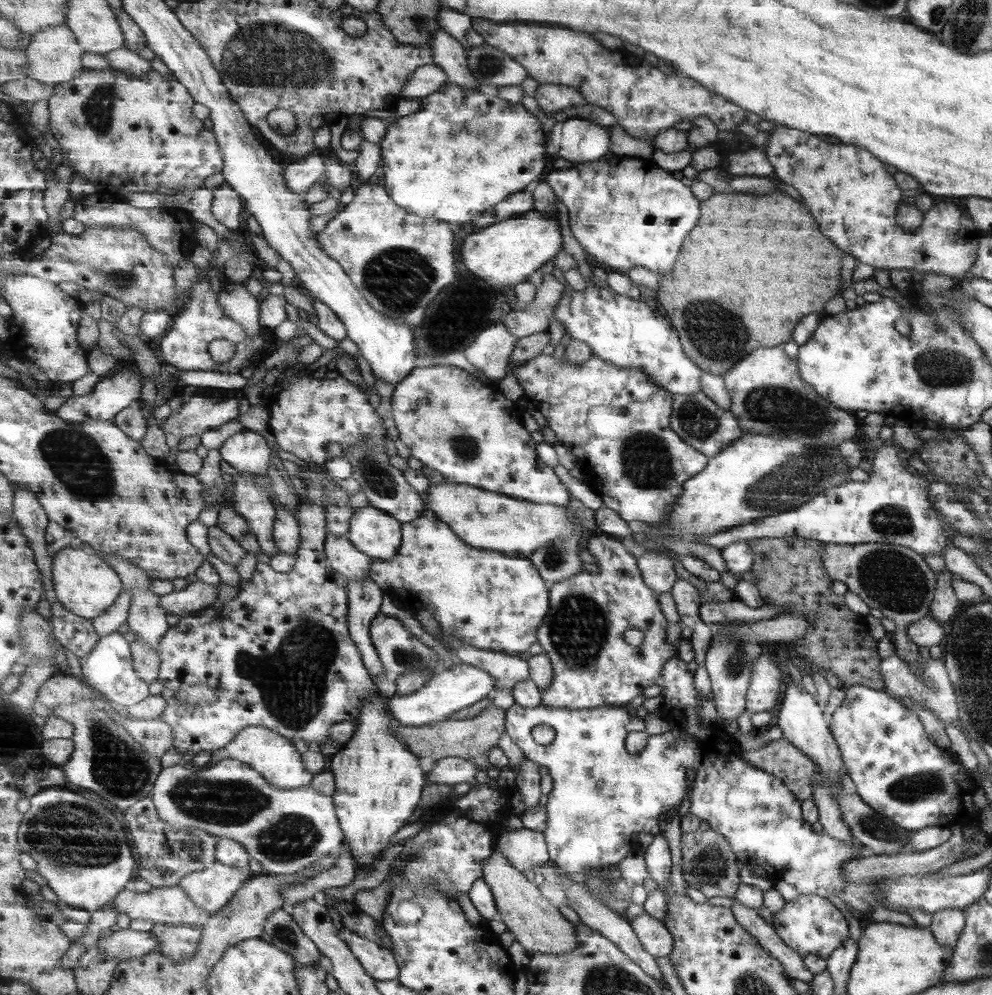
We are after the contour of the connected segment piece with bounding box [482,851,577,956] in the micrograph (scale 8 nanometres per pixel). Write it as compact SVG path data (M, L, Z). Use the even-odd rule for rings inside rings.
M499 851L491 853L485 860L485 872L482 878L492 888L501 920L529 956L569 952L577 946L576 926L544 895L531 875L521 873L519 869L509 864L504 853Z

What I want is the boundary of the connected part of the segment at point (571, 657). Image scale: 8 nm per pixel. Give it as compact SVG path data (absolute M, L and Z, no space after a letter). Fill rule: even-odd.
M601 535L589 538L586 544L586 549L596 558L597 562L595 565L599 568L599 572L595 575L583 571L580 574L576 574L571 579L562 580L561 582L556 582L550 586L550 595L552 596L552 608L550 609L550 614L545 617L544 623L540 626L538 631L538 637L540 638L539 644L541 644L544 652L549 655L549 658L552 660L554 666L555 678L554 682L543 690L543 702L542 704L552 709L558 708L570 708L577 710L592 709L597 707L602 707L605 705L614 706L614 707L626 707L626 704L629 704L633 698L641 696L645 688L649 686L655 686L655 684L661 686L662 678L664 675L664 666L671 660L673 657L677 656L678 651L676 645L667 643L667 618L665 614L661 612L661 604L655 596L655 593L652 591L652 588L649 588L649 585L645 582L644 576L642 575L640 565L638 564L638 558L635 558L633 554L627 551L625 544L621 543L620 538L613 538L612 536ZM629 628L637 628L644 632L644 637L642 643L637 646L633 644L627 644L625 640L625 632Z

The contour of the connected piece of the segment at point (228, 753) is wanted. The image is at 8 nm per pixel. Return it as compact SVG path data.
M263 726L245 728L225 748L212 754L211 763L219 763L226 759L233 759L251 765L273 786L281 789L294 790L302 787L309 787L315 775L305 768L304 758L299 750L285 736Z

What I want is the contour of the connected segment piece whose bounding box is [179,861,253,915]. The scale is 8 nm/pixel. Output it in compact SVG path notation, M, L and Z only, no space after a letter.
M217 861L210 868L181 879L179 886L206 915L211 915L228 906L252 877L250 870L241 871Z

